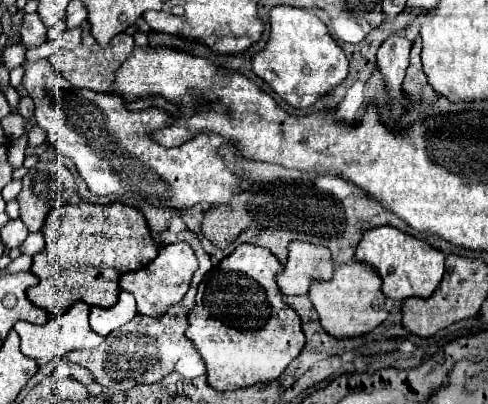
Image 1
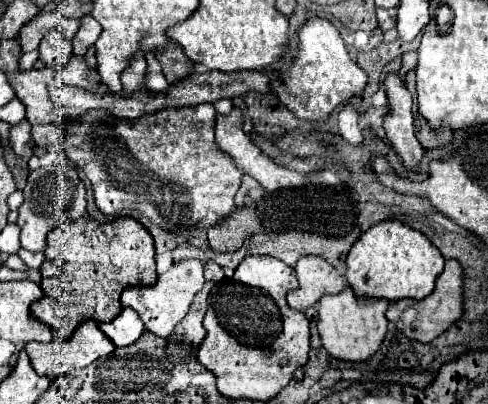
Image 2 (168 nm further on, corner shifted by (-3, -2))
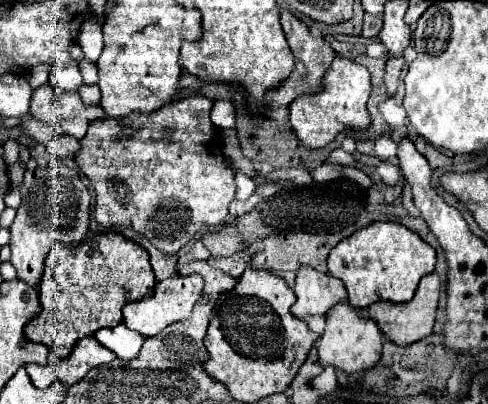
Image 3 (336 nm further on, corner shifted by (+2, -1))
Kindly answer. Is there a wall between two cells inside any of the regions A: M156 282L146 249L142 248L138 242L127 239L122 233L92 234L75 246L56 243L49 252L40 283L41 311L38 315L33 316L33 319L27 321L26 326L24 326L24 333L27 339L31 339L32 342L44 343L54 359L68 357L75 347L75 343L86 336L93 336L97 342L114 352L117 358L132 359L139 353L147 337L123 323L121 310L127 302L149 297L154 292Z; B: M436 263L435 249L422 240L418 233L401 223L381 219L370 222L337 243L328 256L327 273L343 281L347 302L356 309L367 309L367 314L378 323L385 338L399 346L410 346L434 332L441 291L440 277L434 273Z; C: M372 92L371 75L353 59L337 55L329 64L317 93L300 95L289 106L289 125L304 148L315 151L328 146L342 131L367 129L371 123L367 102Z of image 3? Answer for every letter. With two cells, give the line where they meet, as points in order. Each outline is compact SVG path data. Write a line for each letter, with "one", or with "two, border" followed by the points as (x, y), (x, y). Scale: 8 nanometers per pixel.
A: two, border (122, 322), (114, 326), (103, 326), (93, 336)
B: two, border (433, 272), (426, 274), (419, 281), (410, 300), (405, 302), (377, 300), (366, 308)
C: one

